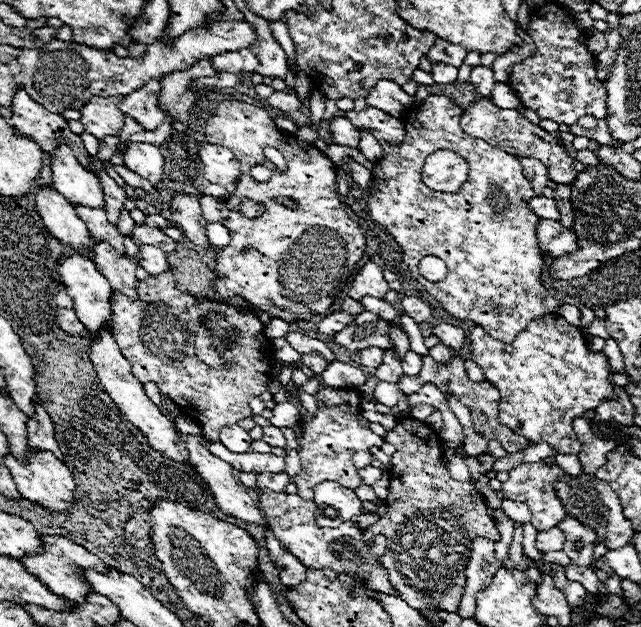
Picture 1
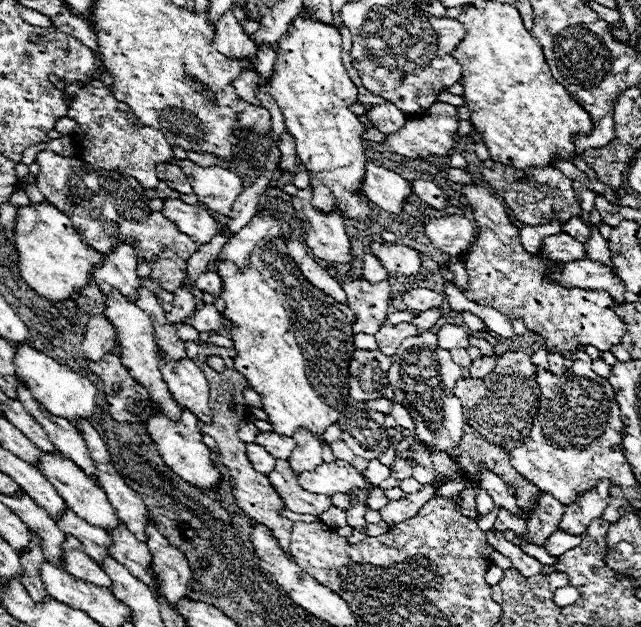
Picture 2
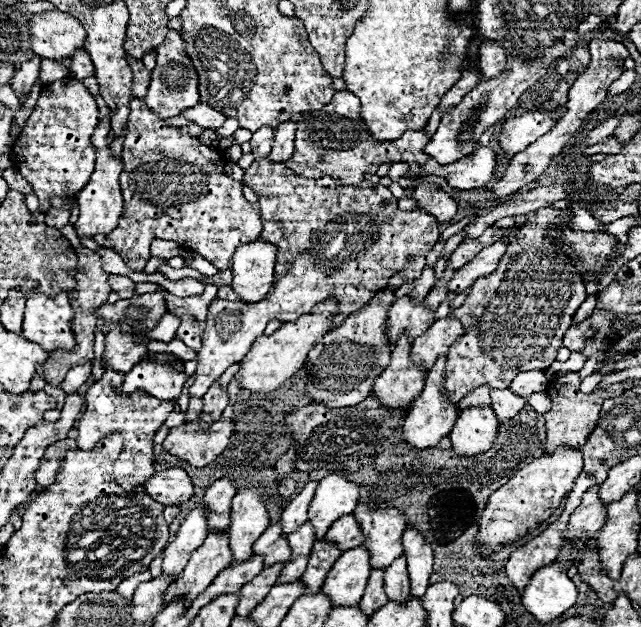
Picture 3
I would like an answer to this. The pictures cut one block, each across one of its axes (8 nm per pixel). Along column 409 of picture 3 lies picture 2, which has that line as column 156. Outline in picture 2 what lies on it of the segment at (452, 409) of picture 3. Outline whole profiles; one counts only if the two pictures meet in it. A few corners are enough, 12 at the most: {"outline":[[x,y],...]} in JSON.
{"outline":[[182,410],[172,422],[162,412],[148,434],[166,466],[202,490],[222,474],[202,442],[198,420]]}

